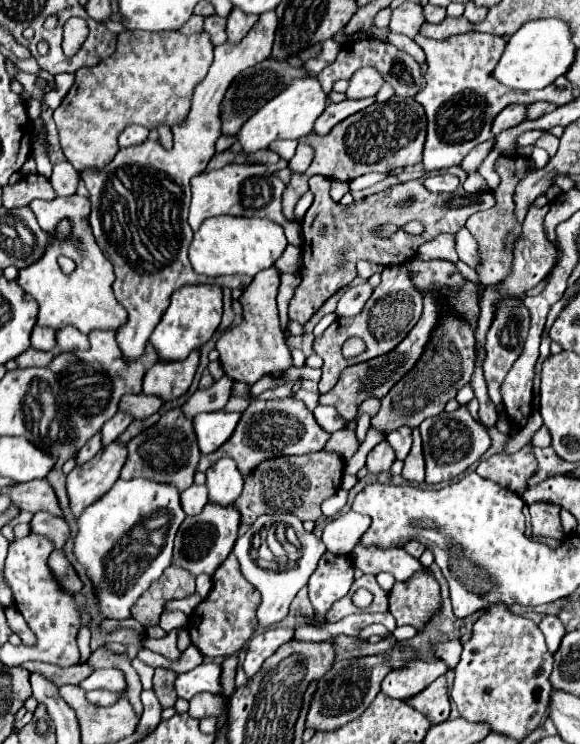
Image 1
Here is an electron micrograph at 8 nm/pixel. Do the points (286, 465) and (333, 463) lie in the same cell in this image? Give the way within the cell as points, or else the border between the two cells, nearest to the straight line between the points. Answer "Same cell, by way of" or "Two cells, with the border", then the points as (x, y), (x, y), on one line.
Same cell, by way of (312, 470)

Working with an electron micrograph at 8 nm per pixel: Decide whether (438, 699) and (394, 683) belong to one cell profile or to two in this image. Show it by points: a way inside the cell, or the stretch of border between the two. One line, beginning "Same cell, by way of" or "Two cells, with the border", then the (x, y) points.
Two cells, with the border (406, 701), (409, 701), (425, 688), (428, 688), (428, 685), (431, 685), (439, 676), (444, 676)

